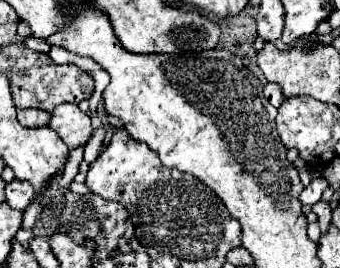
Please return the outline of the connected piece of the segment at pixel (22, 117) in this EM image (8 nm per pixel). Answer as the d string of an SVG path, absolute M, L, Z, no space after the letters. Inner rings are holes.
M25 108L25 110L17 110L17 120L23 126L37 128L37 126L47 126L49 114L45 110L39 110L39 108Z

